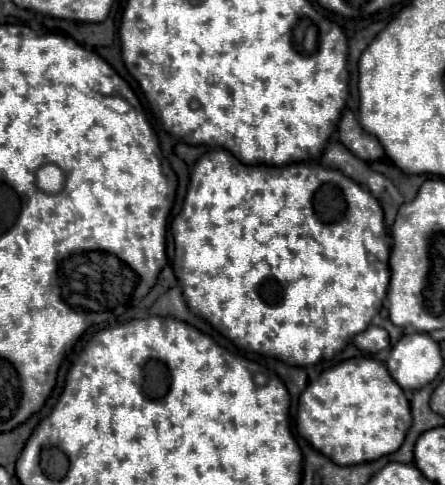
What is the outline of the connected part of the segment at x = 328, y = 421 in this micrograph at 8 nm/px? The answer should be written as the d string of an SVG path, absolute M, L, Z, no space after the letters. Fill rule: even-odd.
M358 356L340 362L300 394L298 434L340 466L362 464L392 454L412 424L410 404L386 372L384 362Z

